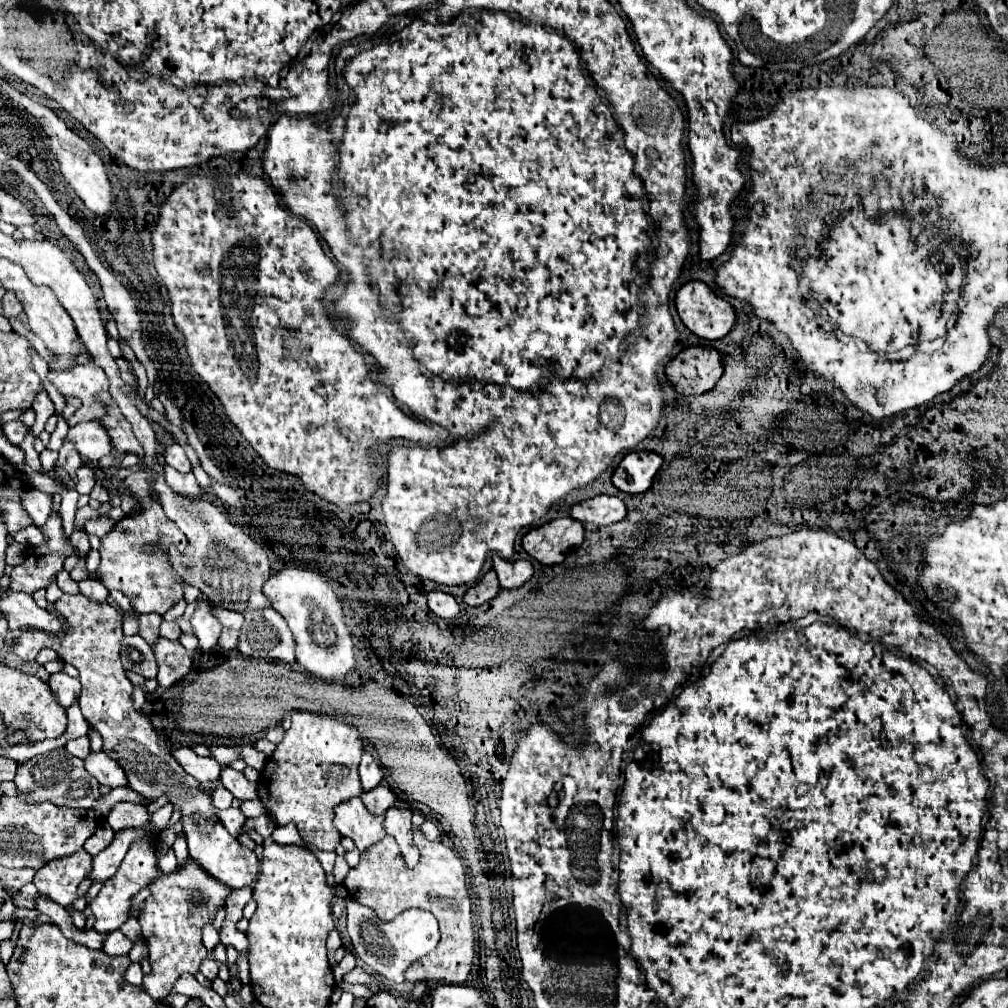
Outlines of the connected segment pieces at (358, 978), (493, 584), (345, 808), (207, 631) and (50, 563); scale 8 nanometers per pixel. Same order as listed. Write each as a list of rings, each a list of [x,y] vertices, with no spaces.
[[[355,967],[353,971],[345,973],[343,979],[349,981],[349,983],[363,983],[363,985],[369,985],[369,983],[371,983],[371,977],[369,977],[361,967]]]
[[[489,571],[489,573],[485,573],[485,577],[481,581],[477,581],[475,585],[471,585],[467,589],[463,601],[469,607],[479,607],[479,605],[491,601],[499,591],[501,591],[501,587],[499,587],[499,581],[495,577],[495,571]]]
[[[355,799],[335,809],[335,827],[343,837],[351,837],[359,851],[367,851],[387,835],[383,825],[371,825],[371,813],[367,809],[355,809]]]
[[[199,599],[197,601],[197,609],[191,617],[191,625],[193,625],[193,631],[195,631],[195,637],[199,639],[199,647],[203,651],[211,651],[215,645],[217,645],[217,639],[221,635],[221,621],[217,621],[215,609],[211,607],[211,601],[205,601],[205,599]]]
[[[49,539],[47,545],[27,555],[23,565],[11,573],[11,591],[23,591],[33,595],[37,589],[45,589],[55,575],[63,569],[63,561],[71,555],[71,547],[63,539]]]

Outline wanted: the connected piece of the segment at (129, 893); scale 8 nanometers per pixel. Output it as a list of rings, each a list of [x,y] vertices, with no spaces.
[[[145,839],[145,841],[137,841],[131,845],[131,849],[127,851],[119,871],[115,873],[115,877],[111,877],[111,881],[105,881],[101,891],[97,893],[95,899],[91,899],[89,909],[93,911],[95,917],[95,931],[97,933],[109,933],[119,929],[127,919],[129,919],[129,899],[143,887],[147,887],[155,877],[157,877],[157,859],[153,855],[153,845],[155,839]]]

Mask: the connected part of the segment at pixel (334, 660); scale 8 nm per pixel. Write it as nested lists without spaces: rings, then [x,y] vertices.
[[[283,569],[275,573],[263,587],[271,599],[273,609],[279,611],[289,623],[297,641],[297,663],[303,671],[325,681],[347,681],[355,671],[355,653],[351,633],[347,631],[341,611],[339,595],[325,583],[325,579],[305,569]]]

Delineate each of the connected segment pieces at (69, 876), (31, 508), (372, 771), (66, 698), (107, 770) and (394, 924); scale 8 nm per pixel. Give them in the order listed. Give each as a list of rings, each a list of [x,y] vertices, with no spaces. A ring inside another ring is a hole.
[[[79,849],[71,857],[61,857],[59,861],[49,861],[43,865],[43,869],[37,871],[33,883],[39,893],[63,907],[71,907],[77,899],[79,883],[91,873],[91,861],[93,857],[85,849]]]
[[[29,487],[29,489],[23,493],[21,499],[23,499],[23,509],[29,513],[29,517],[33,519],[33,523],[35,523],[37,527],[41,527],[41,525],[49,519],[49,515],[51,515],[53,495]]]
[[[365,749],[363,751],[363,759],[361,759],[361,765],[359,765],[359,777],[361,777],[361,785],[363,785],[363,791],[371,791],[373,787],[377,787],[383,779],[383,769],[379,765],[379,759],[373,751]]]
[[[63,671],[51,675],[49,687],[51,687],[51,691],[57,695],[57,701],[59,701],[65,709],[67,709],[71,703],[75,703],[75,701],[79,699],[79,693],[81,693],[81,683],[79,683],[79,679],[73,679],[73,677],[69,677],[67,673],[63,673]]]
[[[91,753],[85,759],[85,767],[101,785],[109,785],[109,787],[127,785],[127,777],[125,777],[123,769],[103,753]]]
[[[347,899],[347,931],[355,949],[355,955],[359,955],[371,969],[381,973],[393,983],[405,981],[405,969],[419,957],[433,951],[439,943],[439,929],[437,919],[423,909],[409,909],[397,915],[391,923],[383,923],[375,917],[371,909],[361,905],[355,899]]]

